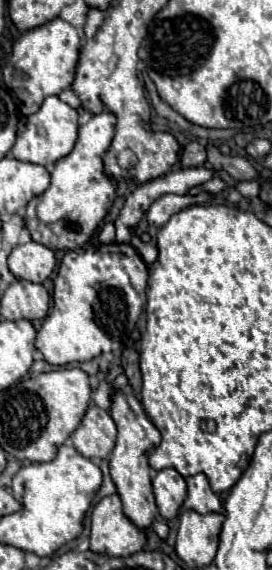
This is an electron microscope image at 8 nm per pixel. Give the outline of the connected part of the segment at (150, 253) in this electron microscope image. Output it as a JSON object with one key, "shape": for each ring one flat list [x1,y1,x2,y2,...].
{"shape":[[134,229,132,232,133,236,130,244,138,250,138,254,142,256,142,260,144,260,148,266,154,264,154,260,158,258,158,248,156,248,156,244,154,244,154,242,142,242]]}

